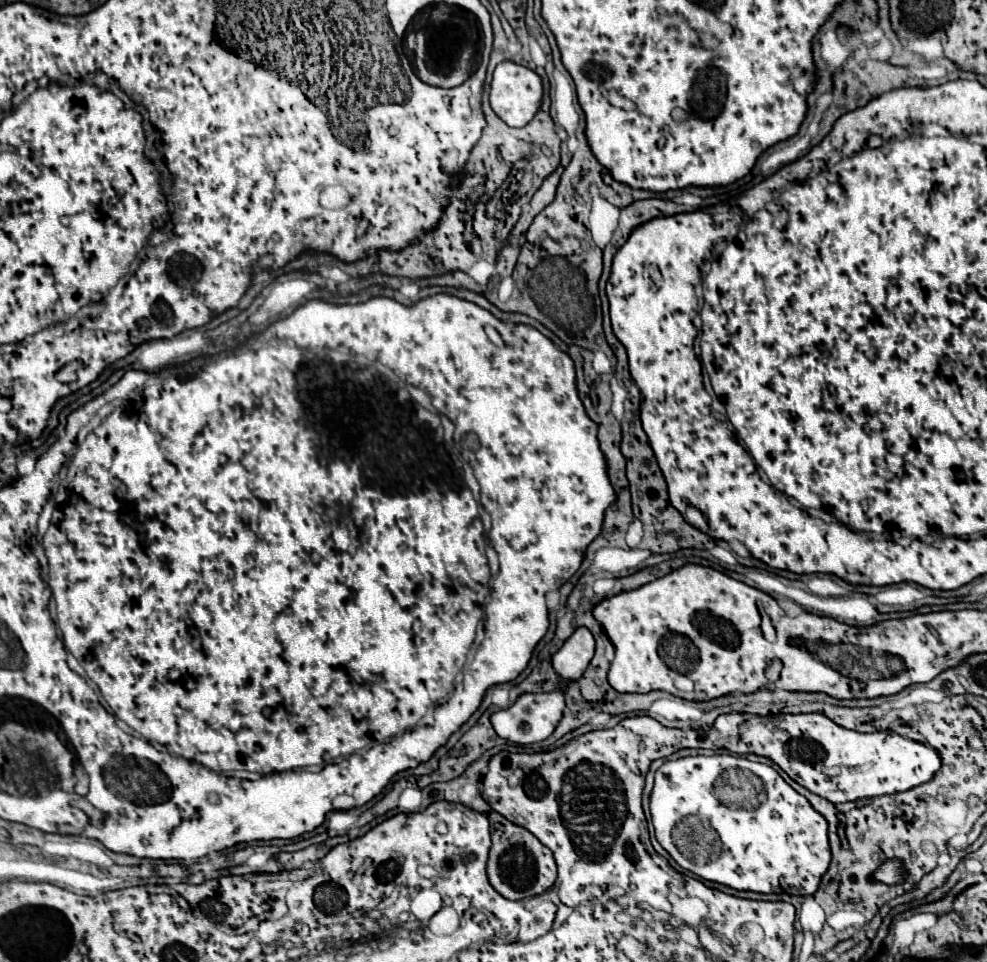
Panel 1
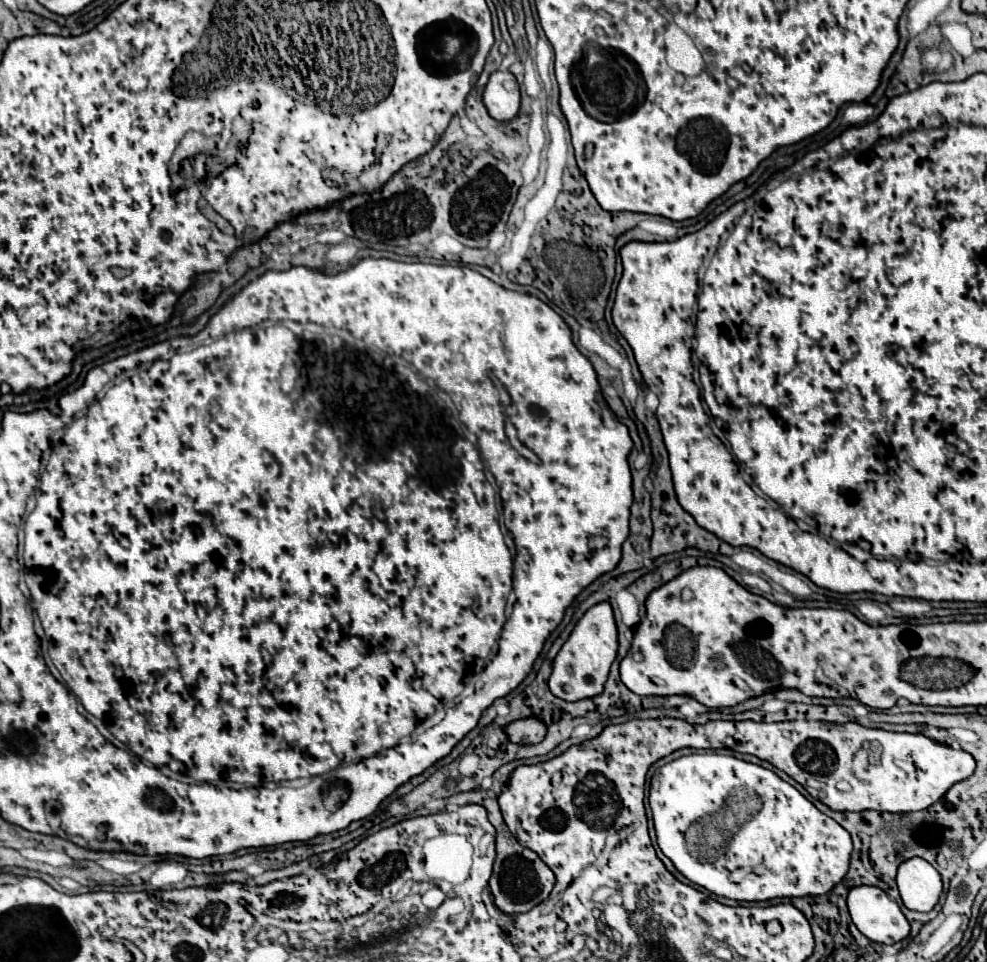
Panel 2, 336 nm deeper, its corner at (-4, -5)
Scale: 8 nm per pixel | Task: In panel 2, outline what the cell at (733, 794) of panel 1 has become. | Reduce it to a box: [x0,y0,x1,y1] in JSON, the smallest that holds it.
[650,753,852,901]

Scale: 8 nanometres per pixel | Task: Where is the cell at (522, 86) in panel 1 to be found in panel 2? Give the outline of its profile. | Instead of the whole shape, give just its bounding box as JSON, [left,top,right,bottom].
[484,71,520,121]

